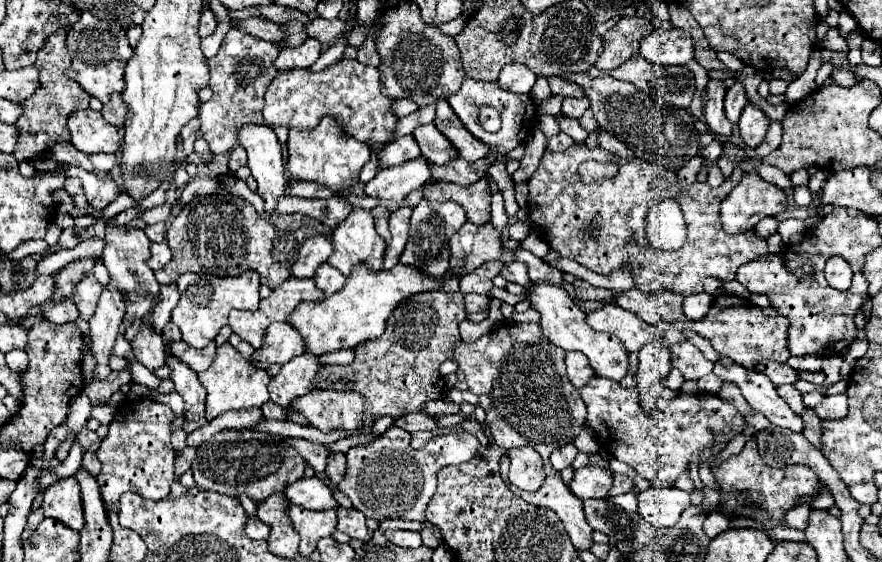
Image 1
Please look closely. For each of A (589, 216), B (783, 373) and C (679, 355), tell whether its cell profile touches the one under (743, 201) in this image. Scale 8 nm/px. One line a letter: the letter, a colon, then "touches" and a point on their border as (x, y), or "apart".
A: touches (719, 212)
B: apart
C: apart

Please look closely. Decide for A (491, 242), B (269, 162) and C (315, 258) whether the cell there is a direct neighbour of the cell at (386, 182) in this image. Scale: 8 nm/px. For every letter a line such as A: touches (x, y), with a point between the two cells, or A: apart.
A: apart
B: apart
C: apart

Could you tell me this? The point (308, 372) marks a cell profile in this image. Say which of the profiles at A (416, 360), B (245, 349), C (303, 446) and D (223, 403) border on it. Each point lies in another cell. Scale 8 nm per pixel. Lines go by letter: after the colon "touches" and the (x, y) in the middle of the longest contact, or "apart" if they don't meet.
A: touches (317, 377)
B: apart
C: apart
D: touches (268, 389)

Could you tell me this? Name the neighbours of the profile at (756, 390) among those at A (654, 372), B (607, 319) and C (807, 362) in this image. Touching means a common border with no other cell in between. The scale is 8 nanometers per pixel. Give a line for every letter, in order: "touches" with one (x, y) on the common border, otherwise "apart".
A: apart
B: apart
C: apart

